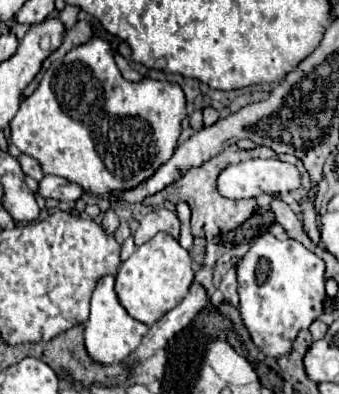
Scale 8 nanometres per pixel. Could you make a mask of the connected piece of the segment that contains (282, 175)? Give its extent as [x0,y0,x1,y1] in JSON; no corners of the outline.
[217,160,301,198]

